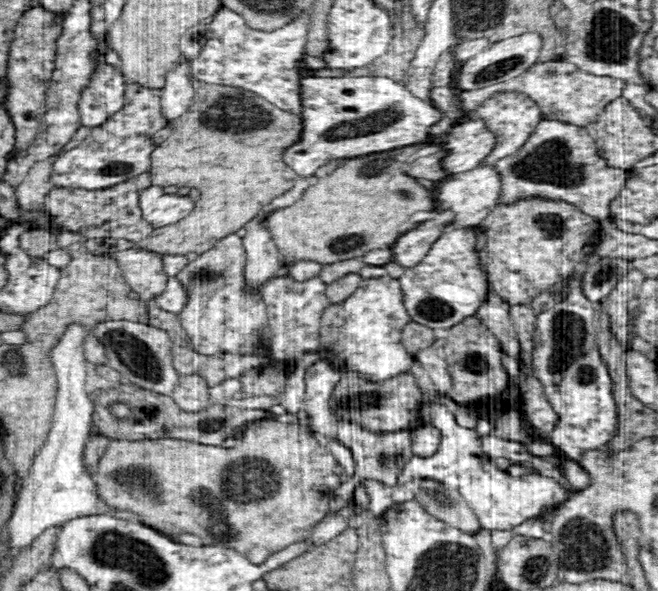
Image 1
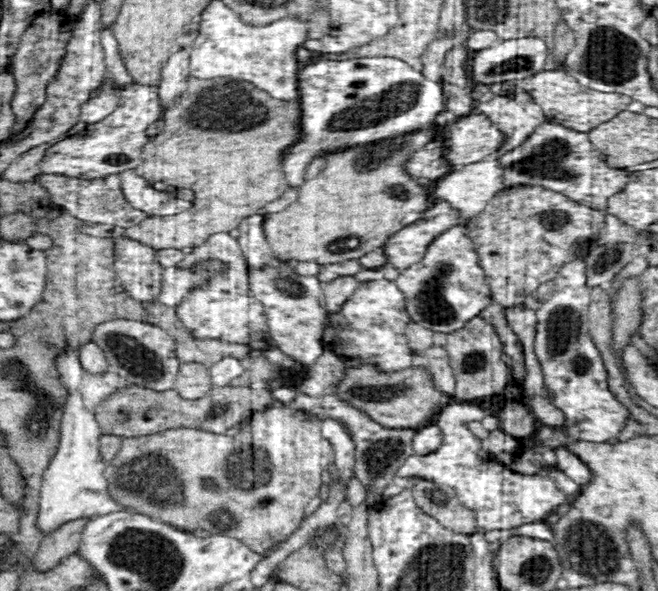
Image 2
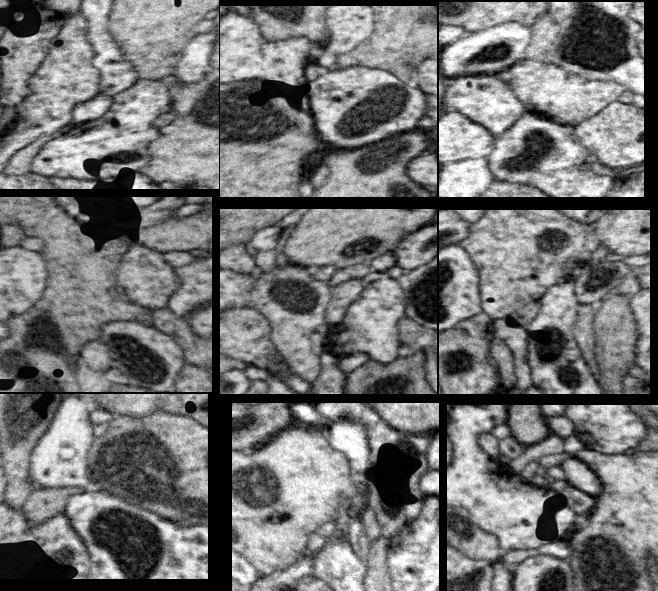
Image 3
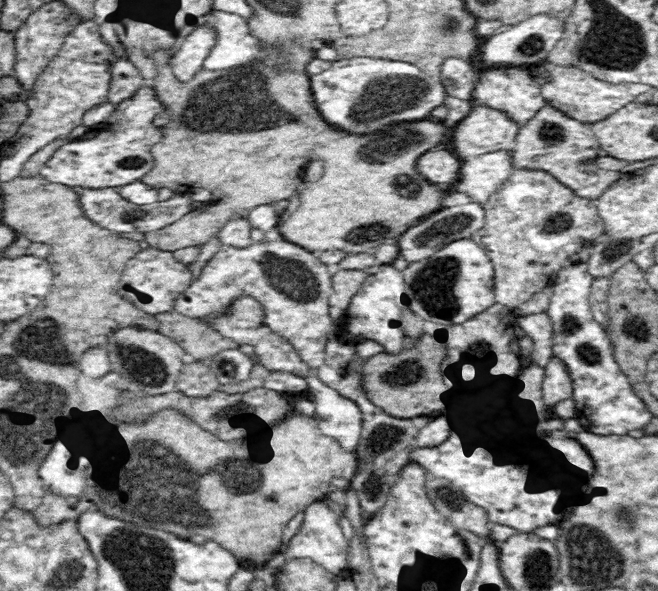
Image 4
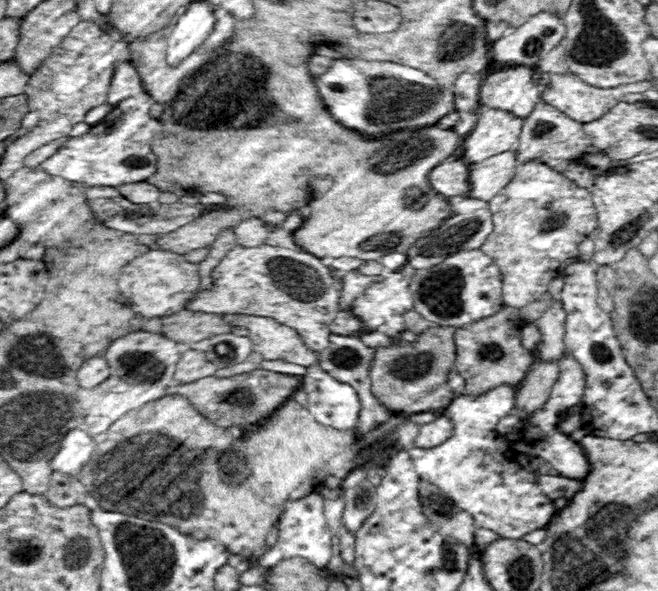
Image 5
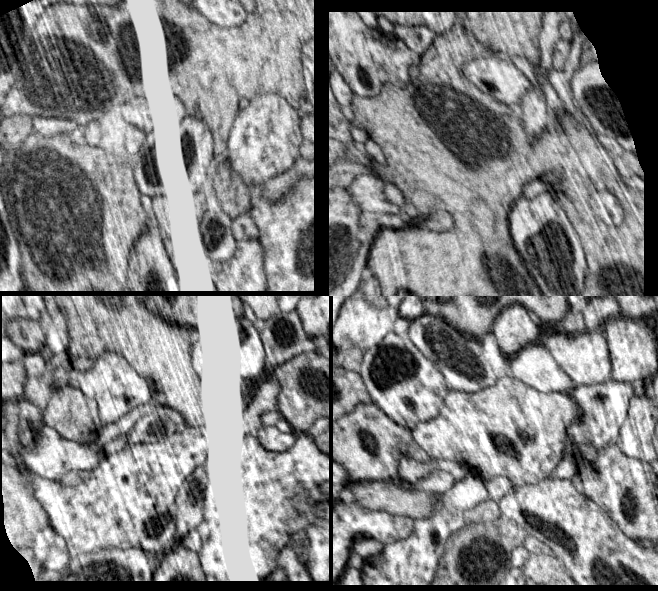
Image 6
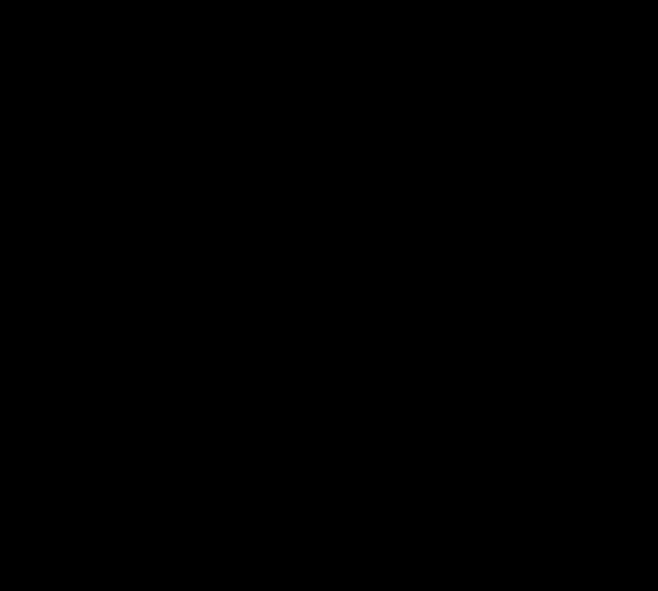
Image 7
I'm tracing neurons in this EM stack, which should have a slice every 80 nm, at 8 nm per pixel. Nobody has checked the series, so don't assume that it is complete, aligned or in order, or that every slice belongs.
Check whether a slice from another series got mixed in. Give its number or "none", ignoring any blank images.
none

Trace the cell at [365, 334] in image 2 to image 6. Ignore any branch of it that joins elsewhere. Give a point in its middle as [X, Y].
[356, 325]

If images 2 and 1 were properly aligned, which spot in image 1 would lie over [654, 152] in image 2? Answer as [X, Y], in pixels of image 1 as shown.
[652, 146]

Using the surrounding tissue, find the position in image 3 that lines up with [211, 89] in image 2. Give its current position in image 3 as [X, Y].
[229, 99]

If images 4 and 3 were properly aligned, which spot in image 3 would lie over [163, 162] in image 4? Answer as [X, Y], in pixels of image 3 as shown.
[165, 157]

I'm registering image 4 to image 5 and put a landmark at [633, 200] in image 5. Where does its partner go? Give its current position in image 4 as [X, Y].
[636, 207]

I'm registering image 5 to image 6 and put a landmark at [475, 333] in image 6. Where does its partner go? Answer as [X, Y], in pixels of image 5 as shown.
[445, 213]

